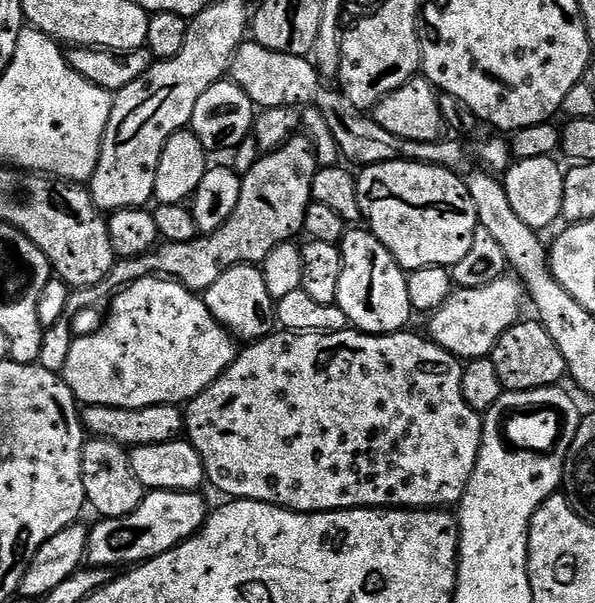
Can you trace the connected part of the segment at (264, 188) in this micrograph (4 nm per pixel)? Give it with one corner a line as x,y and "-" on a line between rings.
297,133
276,150
261,154
254,169
242,176
238,205
218,230
201,234
194,241
185,243
161,242
138,257
117,258
114,269
110,269
98,285
75,288
70,301
66,301
66,313
58,317
58,325
44,332
38,360
40,366
57,373
63,372
74,338
72,319
78,318
87,307
107,304
134,281
142,281
151,275
167,277
185,283
191,291
202,293
234,265
263,264
264,259
270,257
270,249
293,242
296,234
299,236
303,232
306,209
314,201
312,186
317,170
316,146
304,133

